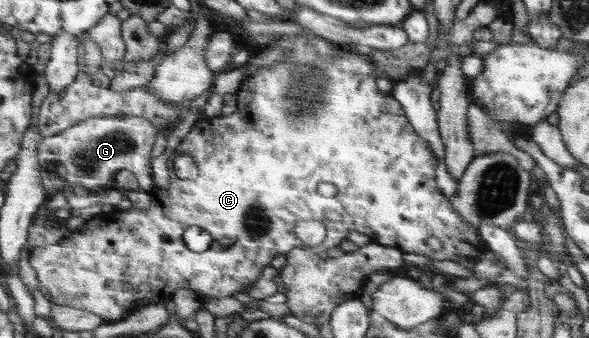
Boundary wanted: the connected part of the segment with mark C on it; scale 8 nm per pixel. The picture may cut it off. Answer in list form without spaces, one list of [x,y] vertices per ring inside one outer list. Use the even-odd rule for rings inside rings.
[[[303,38],[300,42],[295,43],[289,53],[285,55],[285,59],[277,65],[273,65],[271,69],[259,69],[255,75],[244,78],[236,92],[237,110],[227,116],[213,116],[212,118],[203,117],[197,119],[192,125],[191,131],[187,133],[180,141],[173,142],[170,147],[171,159],[168,160],[169,171],[169,186],[161,189],[153,186],[147,191],[151,206],[149,208],[139,208],[135,206],[129,210],[102,211],[100,214],[94,215],[89,219],[82,228],[72,232],[72,236],[64,238],[56,245],[35,247],[31,249],[30,263],[36,270],[39,286],[43,295],[51,302],[58,306],[72,306],[77,310],[85,309],[88,313],[93,313],[95,316],[103,317],[107,322],[117,322],[126,319],[135,310],[138,309],[139,303],[149,302],[152,304],[162,304],[169,302],[177,289],[190,289],[197,294],[199,301],[203,303],[206,298],[223,299],[233,297],[237,293],[245,292],[255,281],[261,278],[261,272],[265,267],[271,265],[275,257],[280,255],[285,256],[292,252],[295,248],[306,247],[304,243],[296,237],[293,229],[297,221],[301,219],[313,221],[321,221],[327,228],[325,240],[315,251],[326,252],[327,249],[335,248],[349,236],[349,231],[355,229],[367,235],[372,242],[386,247],[397,248],[400,251],[413,254],[421,254],[430,259],[438,261],[455,261],[461,260],[462,263],[472,264],[480,255],[489,251],[486,248],[485,241],[475,234],[466,224],[463,224],[463,217],[453,209],[451,201],[447,196],[444,196],[437,183],[435,183],[435,153],[431,149],[429,143],[415,133],[414,127],[407,119],[406,111],[402,105],[392,96],[391,93],[383,93],[377,87],[378,73],[365,55],[357,55],[348,50],[335,50],[335,55],[332,58],[325,59],[320,53]],[[187,153],[193,157],[199,169],[199,175],[189,179],[179,179],[173,171],[172,159],[179,154]],[[319,182],[331,182],[337,188],[337,194],[333,197],[325,197],[319,195],[317,185]],[[327,211],[337,211],[341,214],[341,221],[331,221],[325,216]],[[189,227],[199,227],[205,229],[212,236],[213,244],[209,249],[202,253],[191,252],[186,249],[182,236],[185,229]],[[436,237],[441,241],[441,249],[435,251],[427,245],[427,239]],[[229,239],[229,247],[222,247],[219,241]]]

